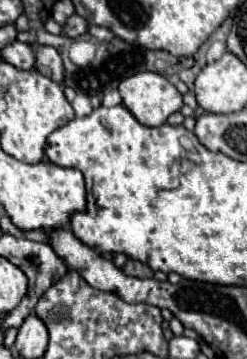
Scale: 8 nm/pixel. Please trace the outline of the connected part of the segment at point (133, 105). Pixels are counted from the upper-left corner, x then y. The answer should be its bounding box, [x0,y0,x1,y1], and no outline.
[118,71,184,127]

